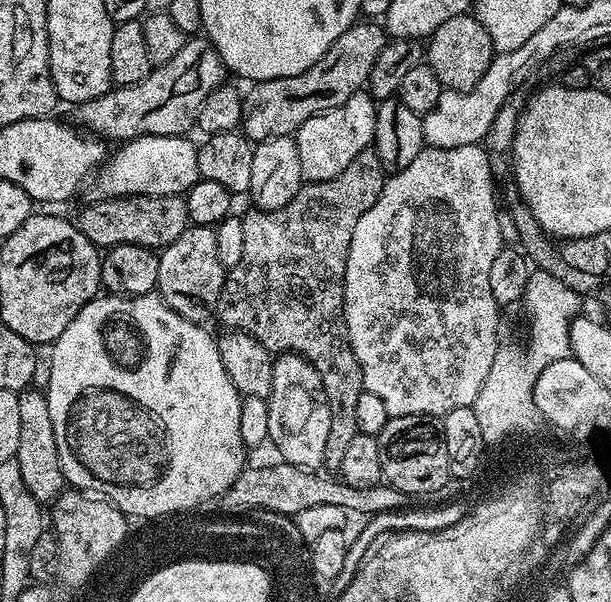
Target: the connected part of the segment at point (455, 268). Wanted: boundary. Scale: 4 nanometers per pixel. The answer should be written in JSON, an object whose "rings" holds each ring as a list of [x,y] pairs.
{"rings":[[[477,144],[474,146],[463,146],[462,148],[434,148],[433,146],[428,146],[420,150],[418,156],[414,156],[414,160],[410,160],[410,164],[406,164],[406,168],[389,173],[385,177],[384,187],[378,196],[378,200],[374,200],[374,204],[370,204],[370,212],[365,212],[362,220],[358,220],[358,224],[354,227],[354,240],[350,240],[350,252],[346,256],[344,323],[348,329],[348,339],[352,345],[354,356],[362,368],[364,388],[370,392],[374,392],[374,396],[378,396],[382,400],[382,404],[386,407],[389,418],[397,418],[398,416],[422,416],[423,414],[443,416],[449,414],[454,408],[471,407],[478,396],[478,392],[482,392],[482,384],[486,384],[486,375],[490,372],[490,364],[494,364],[494,356],[498,349],[496,337],[500,334],[500,314],[502,314],[502,310],[501,307],[496,305],[494,295],[490,293],[490,267],[494,264],[494,259],[496,259],[498,252],[505,243],[502,240],[502,232],[498,232],[498,216],[501,211],[496,207],[496,190],[492,187],[492,166],[488,163],[488,154],[483,150],[484,148],[483,145]]]}

